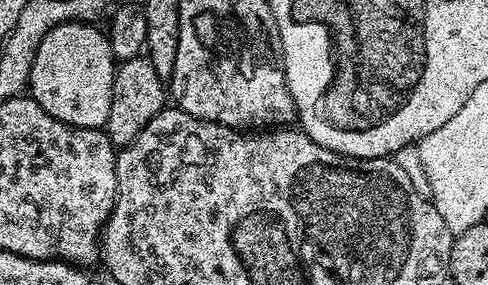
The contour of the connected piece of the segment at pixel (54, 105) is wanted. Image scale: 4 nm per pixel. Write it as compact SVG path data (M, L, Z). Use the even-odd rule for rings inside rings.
M63 23L50 29L50 33L42 37L42 45L38 45L38 53L30 69L28 85L31 98L36 99L38 105L42 105L46 113L50 113L50 117L68 123L72 127L100 129L107 124L110 117L110 97L118 63L112 58L107 34L101 28L99 31L98 28L99 26L86 23Z

